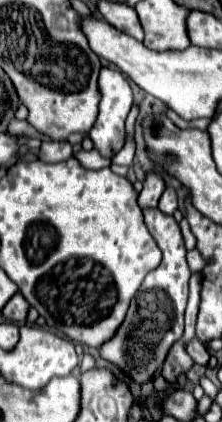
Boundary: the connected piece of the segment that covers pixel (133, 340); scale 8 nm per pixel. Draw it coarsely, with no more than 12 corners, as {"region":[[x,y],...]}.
{"region":[[144,211],[162,263],[100,357],[154,379],[184,333],[190,269],[180,227]]}

